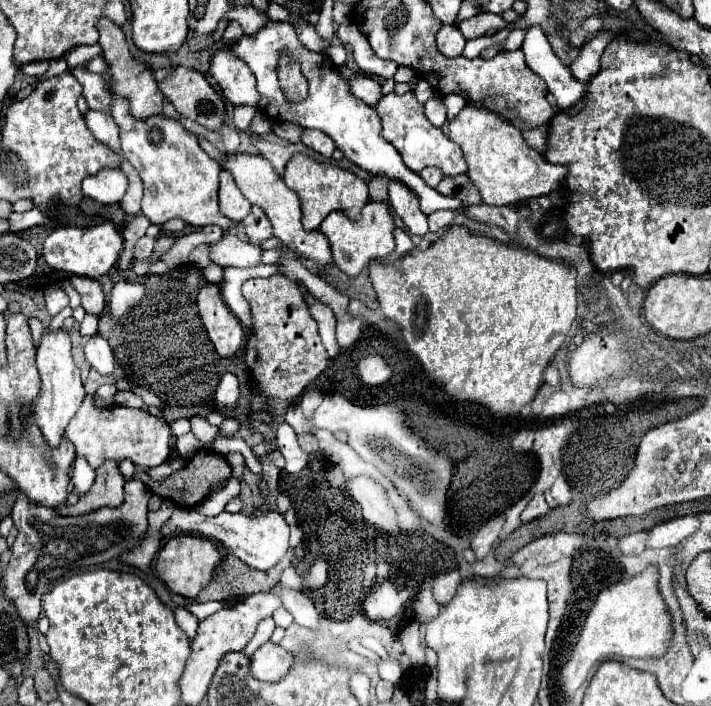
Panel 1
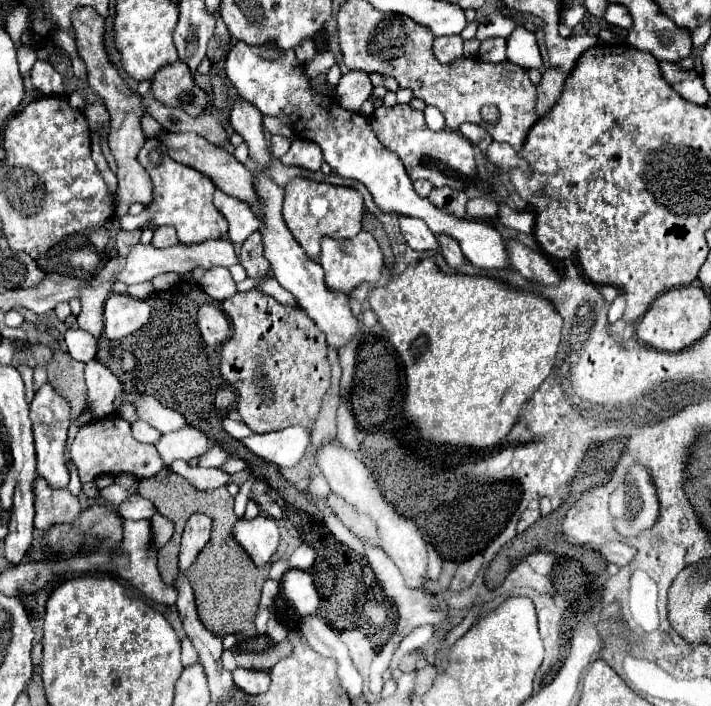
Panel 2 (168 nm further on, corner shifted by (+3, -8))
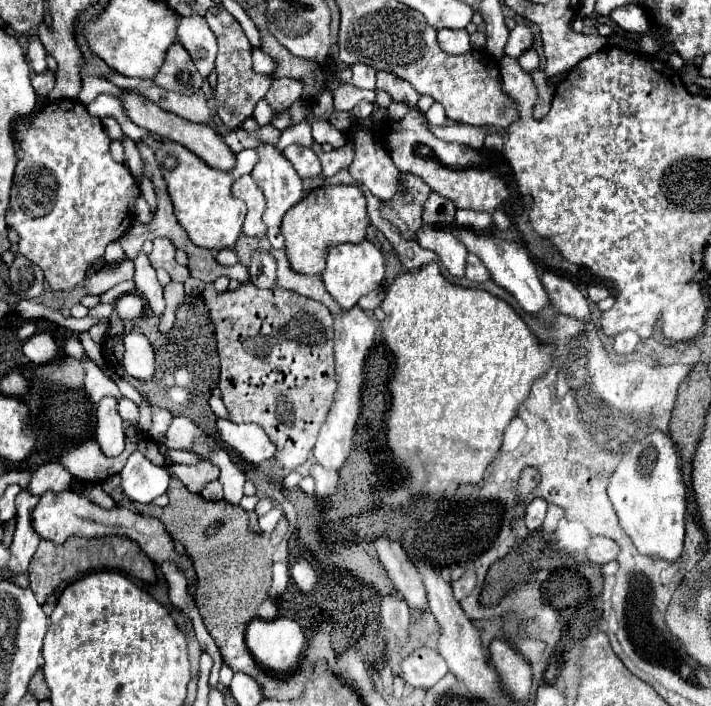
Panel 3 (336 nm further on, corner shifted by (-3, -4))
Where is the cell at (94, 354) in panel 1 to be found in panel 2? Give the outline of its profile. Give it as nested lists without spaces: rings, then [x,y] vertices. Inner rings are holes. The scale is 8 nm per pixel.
[[[90,360],[84,366],[86,374],[86,404],[90,410],[94,410],[94,418],[102,420],[114,414],[114,398],[122,394],[120,380],[98,360]]]

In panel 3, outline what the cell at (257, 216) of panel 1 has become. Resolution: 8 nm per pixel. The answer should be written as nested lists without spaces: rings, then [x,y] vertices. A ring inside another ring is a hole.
[[[254,250],[250,256],[250,276],[254,286],[272,288],[276,282],[276,260],[268,250]]]

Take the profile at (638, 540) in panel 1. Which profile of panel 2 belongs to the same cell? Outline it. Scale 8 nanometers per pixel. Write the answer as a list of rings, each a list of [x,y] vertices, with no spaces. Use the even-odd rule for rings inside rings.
[[[622,542],[606,544],[606,546],[602,546],[598,552],[600,552],[600,556],[602,556],[606,562],[614,562],[614,564],[618,564],[618,566],[626,566],[626,564],[634,558],[634,554],[636,554],[636,550],[634,550],[632,546],[622,544]]]

